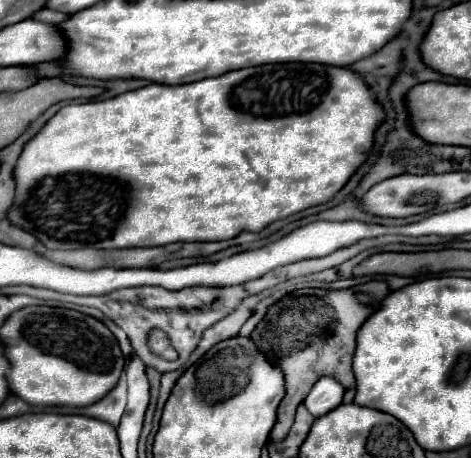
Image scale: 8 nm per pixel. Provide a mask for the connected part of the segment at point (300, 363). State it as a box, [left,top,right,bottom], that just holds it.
[251,281,389,441]

